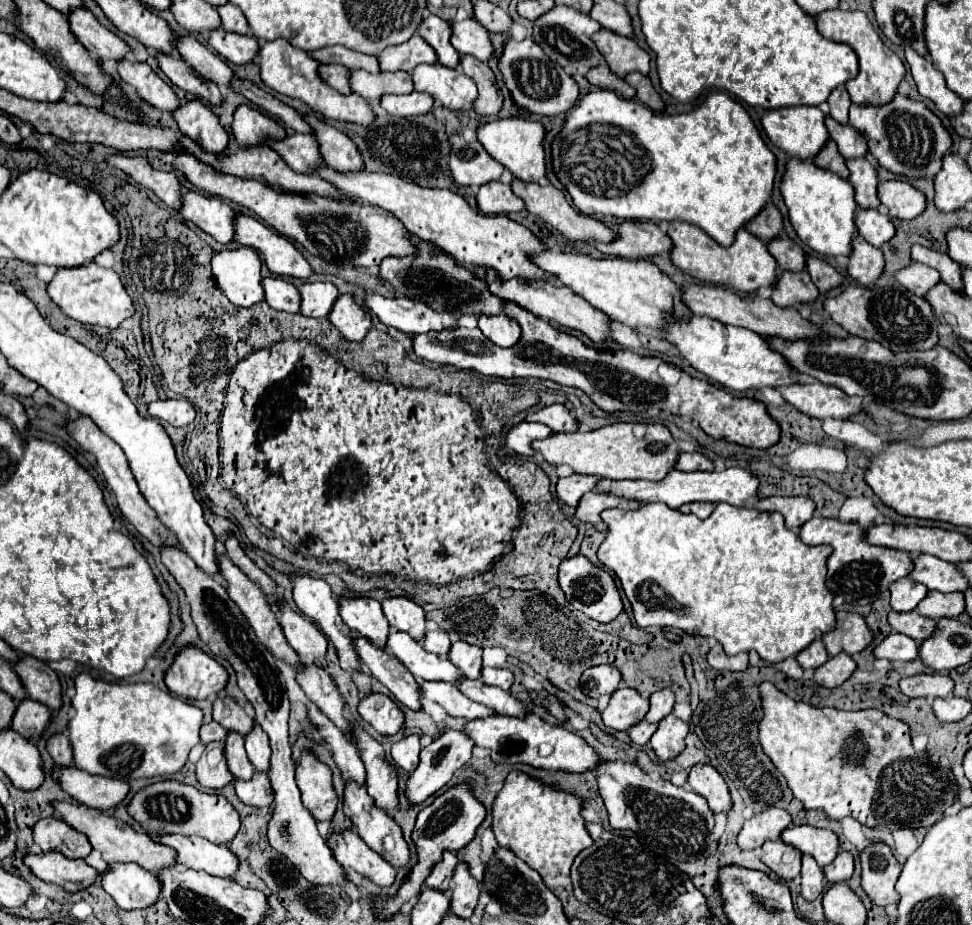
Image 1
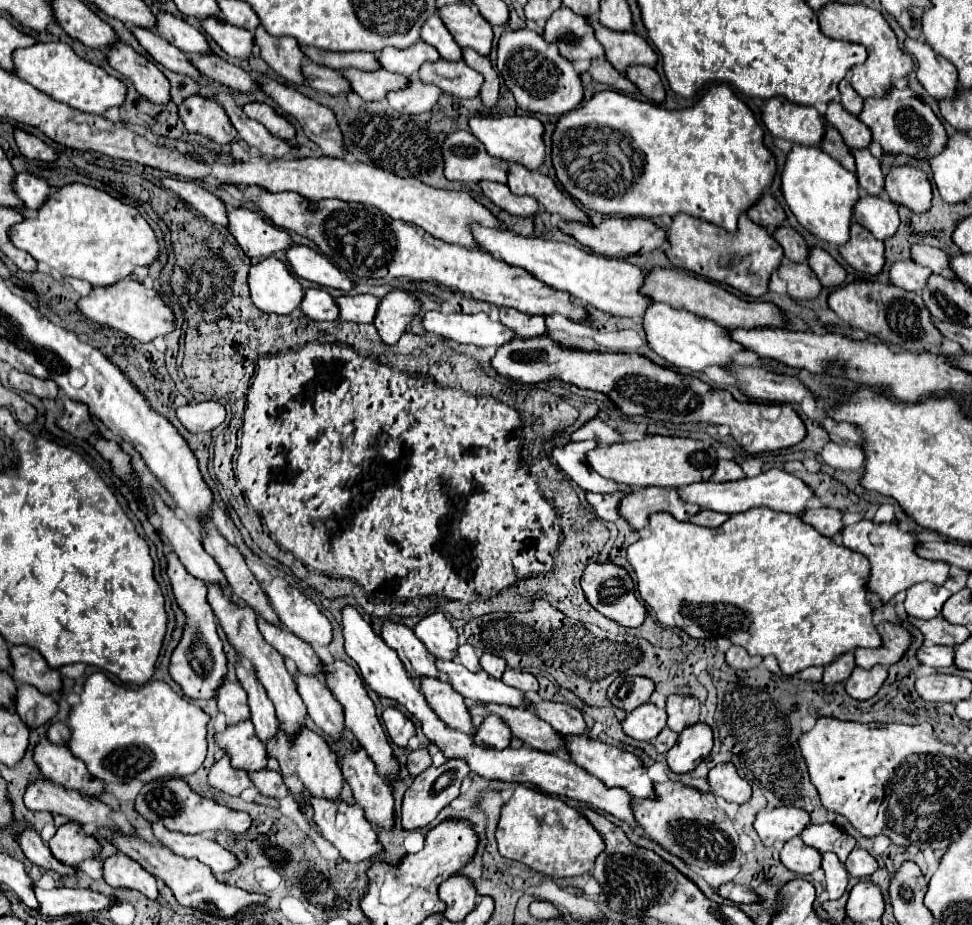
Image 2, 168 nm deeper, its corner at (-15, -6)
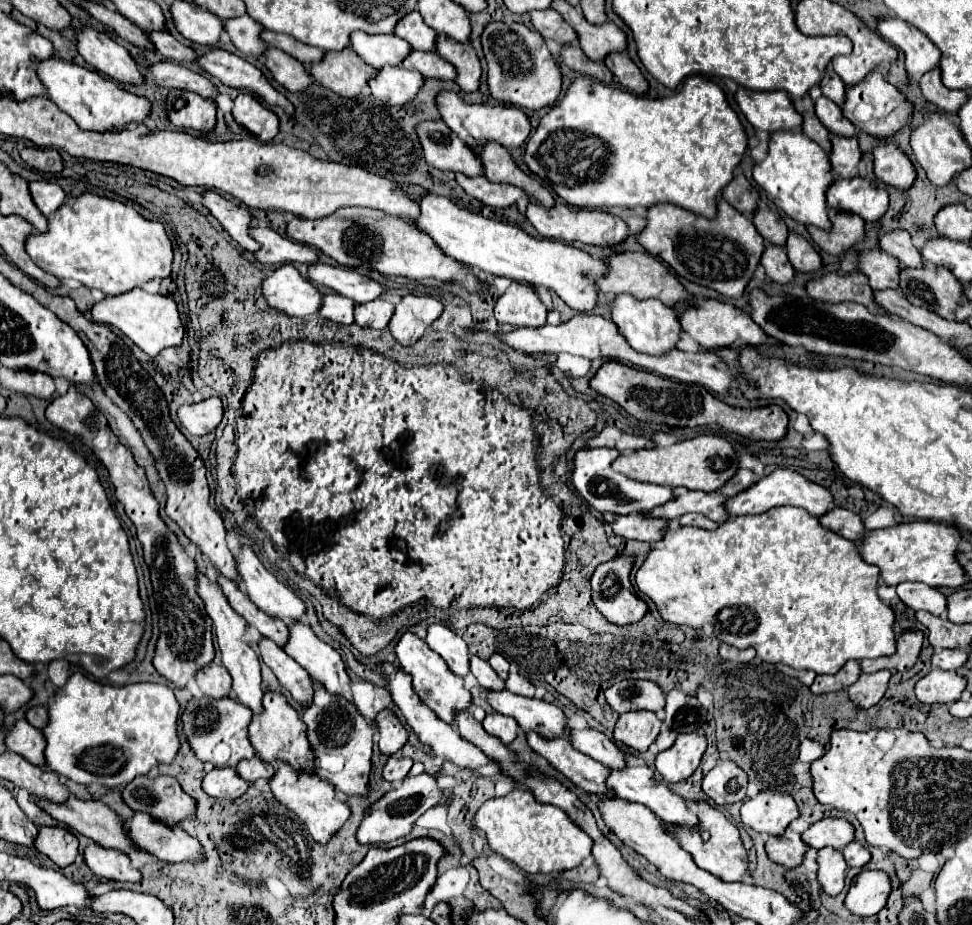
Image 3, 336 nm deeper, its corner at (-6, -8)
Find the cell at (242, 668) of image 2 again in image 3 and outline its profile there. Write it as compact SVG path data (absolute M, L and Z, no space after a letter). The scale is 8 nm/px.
M197 569L195 573L195 583L197 583L197 593L199 597L203 599L205 603L205 611L207 615L213 619L213 629L217 633L217 641L219 641L219 649L221 649L221 655L223 655L223 665L227 667L229 675L233 677L233 691L235 691L235 697L241 705L249 707L253 711L253 715L259 715L263 711L263 705L261 705L261 699L263 699L263 689L261 689L261 673L259 673L259 659L257 655L253 653L253 649L243 641L243 631L245 631L245 621L243 617L239 617L227 597L223 595L217 579L209 579L205 573L201 573Z

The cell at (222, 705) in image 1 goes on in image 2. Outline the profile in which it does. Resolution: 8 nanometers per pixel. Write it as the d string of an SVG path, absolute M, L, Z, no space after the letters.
M224 681L216 693L218 709L226 715L226 723L234 725L246 721L250 717L250 709L246 703L246 691L238 681Z

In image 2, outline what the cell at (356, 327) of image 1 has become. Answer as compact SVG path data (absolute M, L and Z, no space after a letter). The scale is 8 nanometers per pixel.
M396 289L388 293L378 307L374 325L384 343L394 345L408 331L412 319L420 313L422 303L408 291Z

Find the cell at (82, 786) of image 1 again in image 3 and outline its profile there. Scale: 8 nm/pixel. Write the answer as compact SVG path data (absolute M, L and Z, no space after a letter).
M25 719L17 721L13 731L5 739L9 751L25 757L31 765L43 765L45 763L45 737L39 729L29 725Z

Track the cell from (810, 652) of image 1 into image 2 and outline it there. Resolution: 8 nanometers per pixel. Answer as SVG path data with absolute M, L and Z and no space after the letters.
M844 653L834 663L824 667L824 679L822 679L822 683L826 683L826 685L830 685L830 683L842 683L842 681L846 681L850 677L854 667L856 667L854 653Z

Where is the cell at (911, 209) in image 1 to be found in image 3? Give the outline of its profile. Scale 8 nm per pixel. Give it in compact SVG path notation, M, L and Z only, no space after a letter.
M895 143L877 147L873 151L873 157L875 157L875 177L879 181L891 187L899 187L903 191L911 189L917 175L915 167Z

